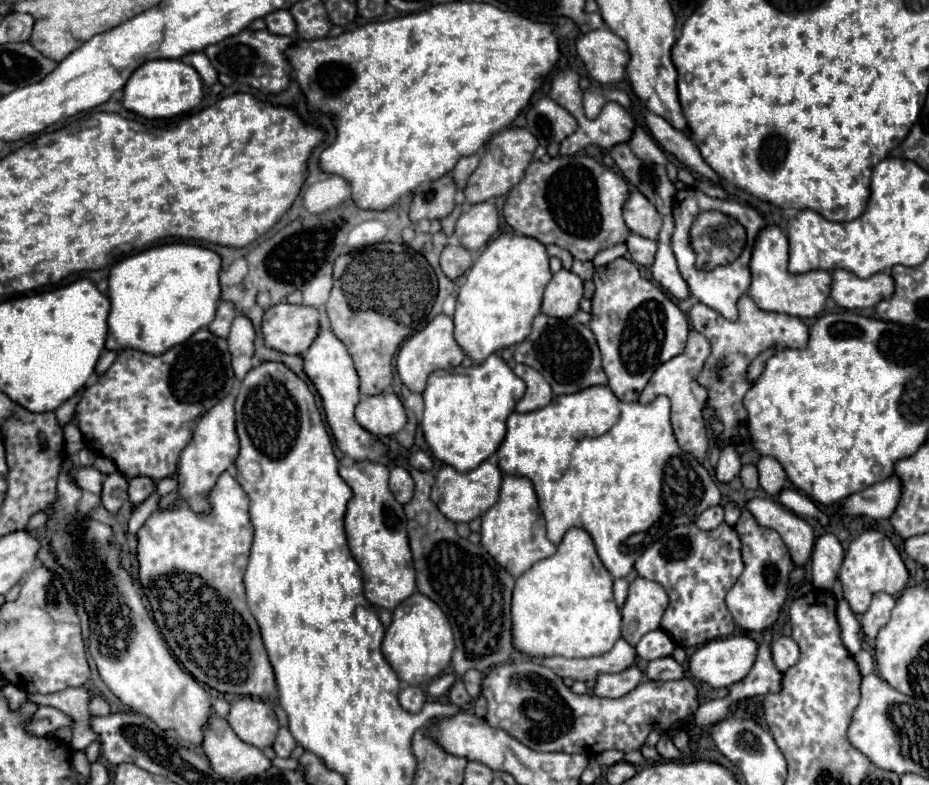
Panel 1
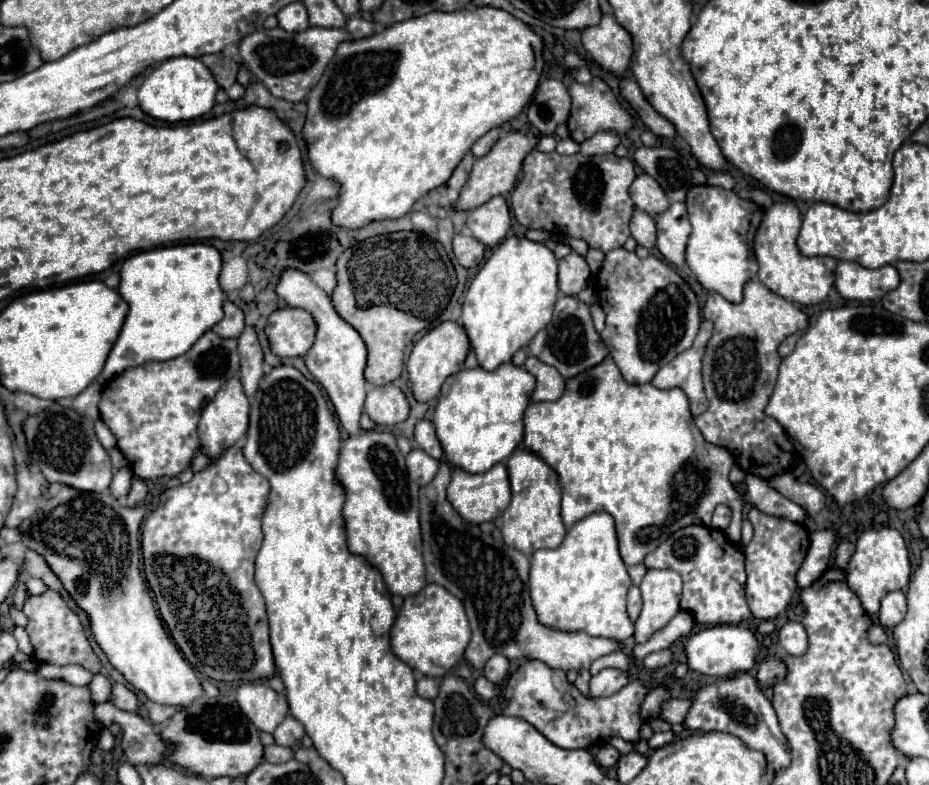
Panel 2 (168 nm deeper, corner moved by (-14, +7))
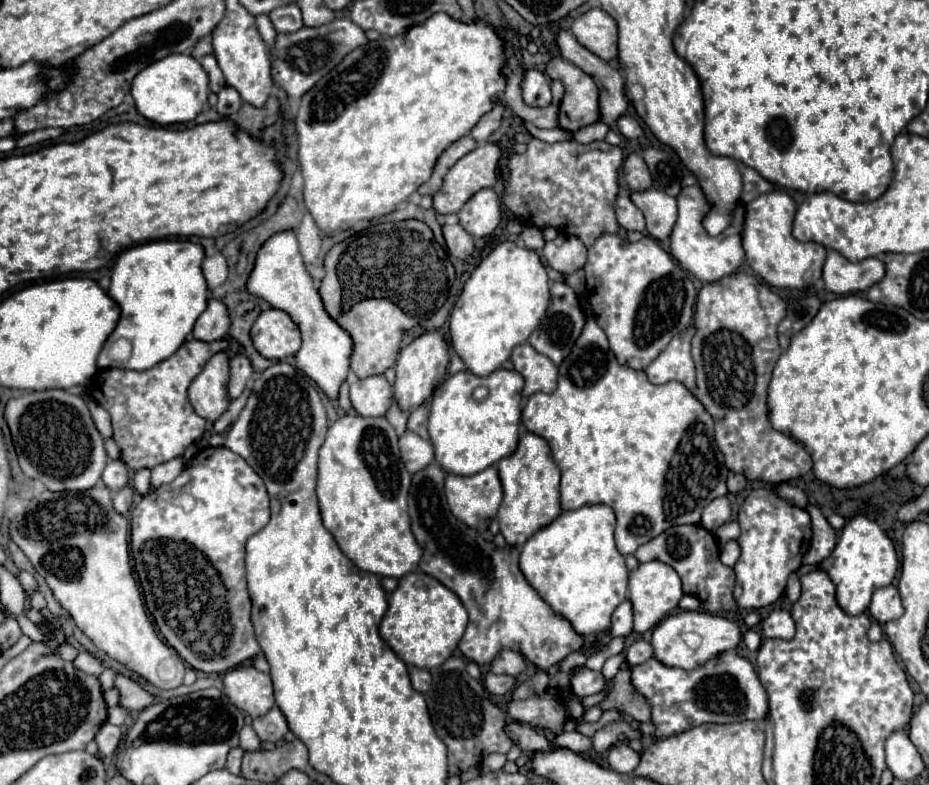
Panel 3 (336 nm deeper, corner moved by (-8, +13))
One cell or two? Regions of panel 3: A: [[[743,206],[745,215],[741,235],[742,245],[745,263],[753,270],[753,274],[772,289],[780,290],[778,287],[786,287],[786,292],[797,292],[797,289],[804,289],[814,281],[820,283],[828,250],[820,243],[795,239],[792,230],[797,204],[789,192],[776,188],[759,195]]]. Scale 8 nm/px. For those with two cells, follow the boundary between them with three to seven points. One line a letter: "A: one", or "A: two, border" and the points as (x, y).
A: one

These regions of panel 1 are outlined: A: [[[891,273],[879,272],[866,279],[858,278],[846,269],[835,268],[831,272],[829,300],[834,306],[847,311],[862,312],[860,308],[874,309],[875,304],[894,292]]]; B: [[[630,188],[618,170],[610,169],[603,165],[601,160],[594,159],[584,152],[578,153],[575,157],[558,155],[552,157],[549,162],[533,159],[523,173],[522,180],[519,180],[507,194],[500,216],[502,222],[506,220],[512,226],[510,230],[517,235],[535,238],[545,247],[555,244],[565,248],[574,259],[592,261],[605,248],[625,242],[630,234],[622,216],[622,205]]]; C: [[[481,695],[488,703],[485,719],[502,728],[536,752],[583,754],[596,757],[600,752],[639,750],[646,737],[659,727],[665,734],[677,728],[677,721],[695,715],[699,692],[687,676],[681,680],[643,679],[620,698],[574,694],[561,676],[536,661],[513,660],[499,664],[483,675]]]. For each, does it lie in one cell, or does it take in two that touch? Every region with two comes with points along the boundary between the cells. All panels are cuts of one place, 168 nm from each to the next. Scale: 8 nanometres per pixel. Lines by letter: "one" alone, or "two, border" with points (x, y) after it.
A: one
B: one
C: one

